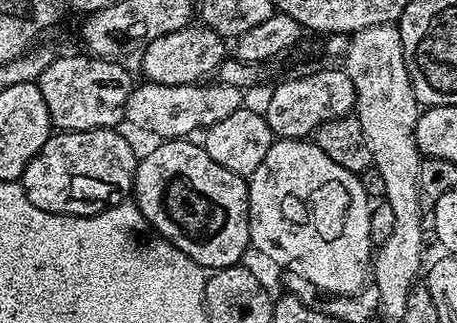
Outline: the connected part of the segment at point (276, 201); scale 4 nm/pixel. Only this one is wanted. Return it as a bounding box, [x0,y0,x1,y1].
[247,138,373,296]

